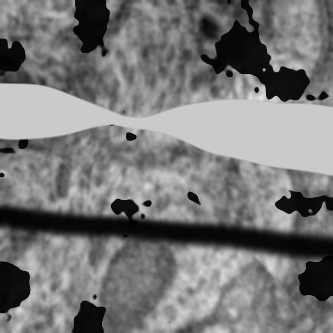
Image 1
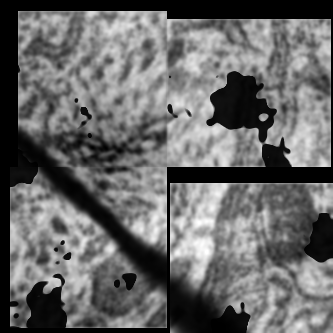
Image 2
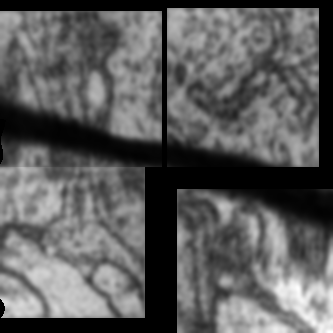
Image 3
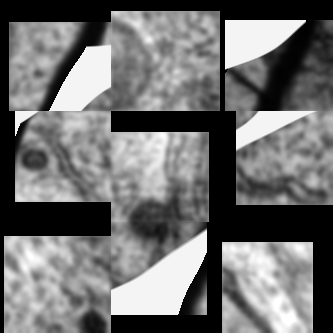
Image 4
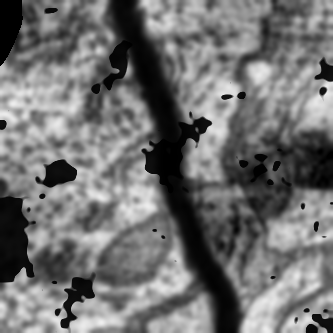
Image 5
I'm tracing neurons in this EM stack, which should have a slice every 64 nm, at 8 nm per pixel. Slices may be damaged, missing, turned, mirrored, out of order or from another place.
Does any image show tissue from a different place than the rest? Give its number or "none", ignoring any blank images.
none

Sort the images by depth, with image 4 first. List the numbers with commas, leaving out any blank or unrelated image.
4, 2, 1, 5, 3

